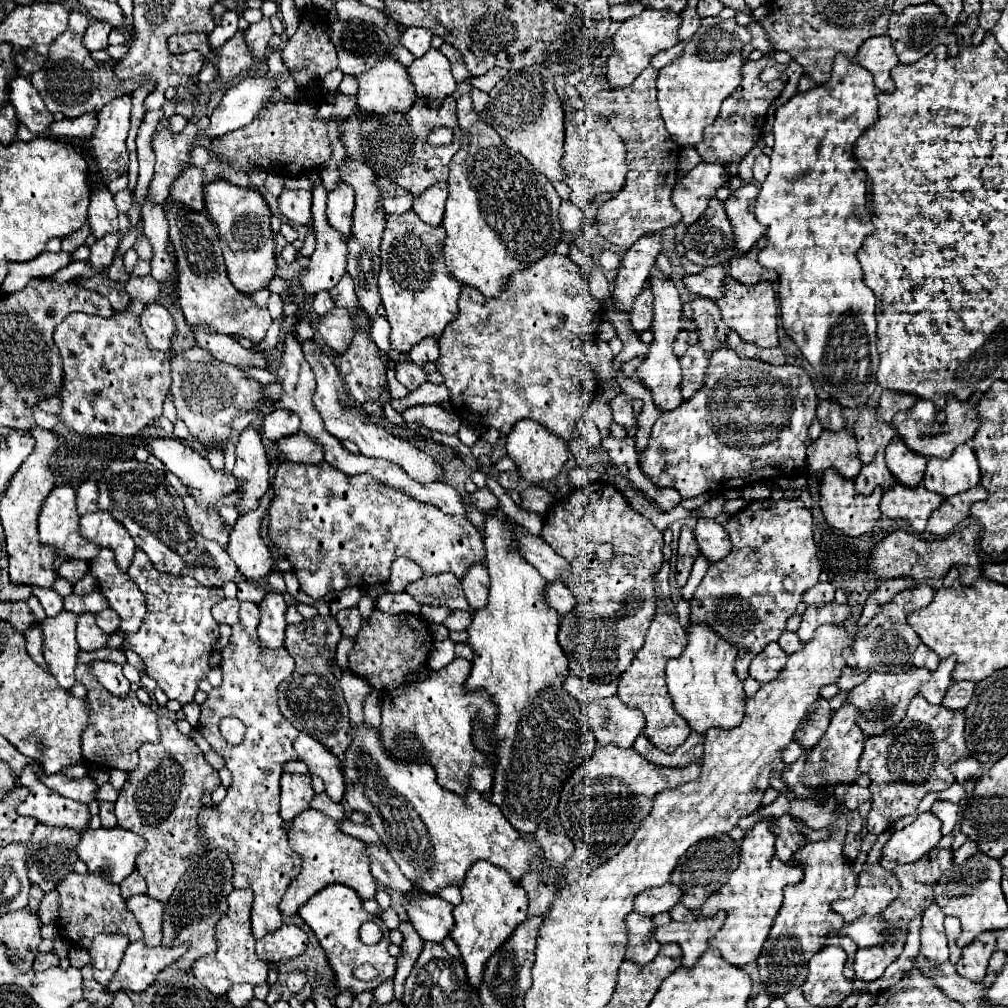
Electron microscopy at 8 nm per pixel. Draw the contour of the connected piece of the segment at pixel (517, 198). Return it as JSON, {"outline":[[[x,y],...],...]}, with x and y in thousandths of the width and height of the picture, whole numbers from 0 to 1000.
{"outline":[[[459,93],[453,99],[453,115],[455,127],[459,129],[459,143],[445,163],[445,196],[438,222],[443,232],[439,254],[455,282],[467,284],[483,296],[493,296],[511,268],[525,266],[553,244],[553,238],[557,236],[553,214],[557,196],[541,173],[535,173],[517,153],[503,147],[495,133],[473,115],[465,93]]]}

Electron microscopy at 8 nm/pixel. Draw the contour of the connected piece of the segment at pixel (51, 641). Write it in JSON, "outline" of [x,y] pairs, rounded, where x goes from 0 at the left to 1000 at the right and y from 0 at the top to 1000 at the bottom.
{"outline":[[[64,605],[55,613],[45,613],[41,617],[43,623],[43,651],[47,655],[49,667],[55,671],[57,679],[63,685],[70,685],[74,679],[72,667],[76,661],[78,641],[74,637],[74,609],[66,609]]]}

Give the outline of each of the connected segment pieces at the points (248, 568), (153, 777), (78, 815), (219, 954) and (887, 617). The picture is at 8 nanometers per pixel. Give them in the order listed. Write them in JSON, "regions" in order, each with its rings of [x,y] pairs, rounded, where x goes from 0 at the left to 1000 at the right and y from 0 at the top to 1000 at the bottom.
{"regions":[[[[265,488],[259,494],[259,502],[243,512],[239,512],[233,520],[233,524],[227,530],[227,552],[235,560],[237,567],[245,575],[257,575],[265,571],[271,565],[273,554],[269,546],[263,542],[257,522],[259,522],[259,512],[265,510],[265,504],[271,496],[271,490]]],[[[158,712],[158,736],[140,738],[138,760],[128,766],[120,790],[114,796],[116,817],[144,831],[146,839],[136,849],[136,865],[146,875],[148,891],[166,895],[178,871],[184,867],[191,853],[188,847],[195,843],[195,804],[199,804],[199,788],[211,786],[219,774],[215,764],[203,754],[197,740],[180,728],[170,712]]],[[[25,760],[19,778],[27,780],[31,786],[17,800],[17,808],[21,810],[31,810],[37,815],[45,819],[55,819],[55,821],[72,821],[74,825],[82,825],[88,821],[90,806],[86,798],[80,798],[70,792],[61,792],[61,788],[53,788],[31,764],[31,760]]],[[[231,883],[225,889],[225,905],[219,909],[219,913],[215,915],[215,942],[213,946],[201,948],[197,952],[193,952],[191,956],[191,968],[213,988],[219,990],[223,988],[231,976],[235,974],[247,974],[251,978],[263,976],[265,974],[265,964],[267,958],[261,956],[255,948],[253,948],[253,931],[249,927],[249,919],[247,919],[247,903],[249,903],[249,895],[251,895],[251,885],[249,883]]],[[[910,579],[906,583],[900,583],[892,587],[882,599],[878,599],[872,609],[866,611],[866,615],[856,621],[848,633],[848,637],[836,645],[836,653],[842,663],[852,663],[852,665],[862,665],[862,667],[896,667],[898,663],[906,661],[906,647],[914,639],[910,633],[910,627],[902,623],[900,611],[906,605],[912,605],[920,601],[926,595],[926,583],[920,579]]]]}

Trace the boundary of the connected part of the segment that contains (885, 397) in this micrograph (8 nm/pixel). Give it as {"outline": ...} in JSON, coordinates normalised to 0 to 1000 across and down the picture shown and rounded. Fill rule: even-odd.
{"outline":[[[876,389],[872,393],[872,401],[870,401],[870,413],[878,419],[884,419],[886,411],[892,407],[902,407],[908,401],[908,393],[904,391],[886,391],[886,389]]]}

